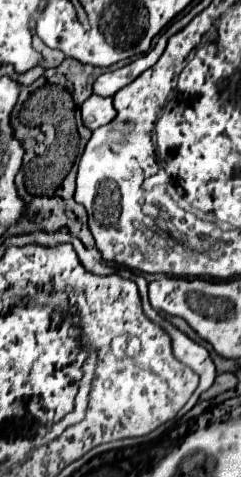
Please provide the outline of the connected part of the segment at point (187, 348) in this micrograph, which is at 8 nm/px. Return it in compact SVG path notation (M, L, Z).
M143 290L141 296L143 296L143 310L145 310L145 314L147 314L153 322L157 322L159 326L163 326L163 328L167 330L167 334L171 336L175 358L177 358L179 362L183 362L185 366L189 366L193 372L199 374L201 382L199 382L197 388L209 388L209 386L213 384L215 376L217 376L215 364L213 364L209 352L207 352L201 344L197 344L197 342L193 342L189 336L185 336L181 330L177 330L171 322L167 322L165 318L161 318L159 312L155 312L155 310L151 308L151 304L149 304L147 296L145 296L145 290Z

